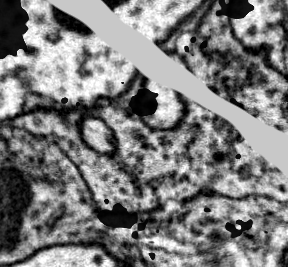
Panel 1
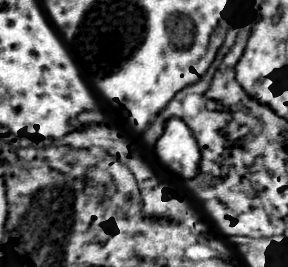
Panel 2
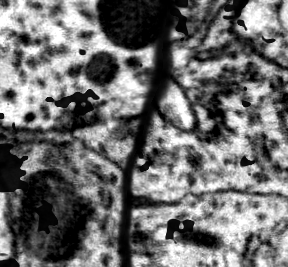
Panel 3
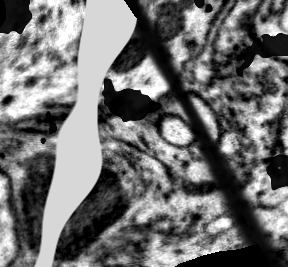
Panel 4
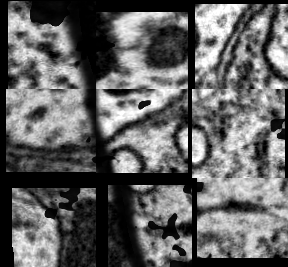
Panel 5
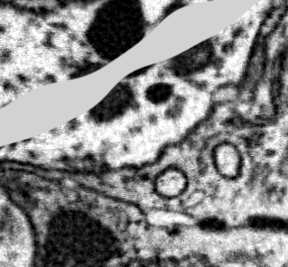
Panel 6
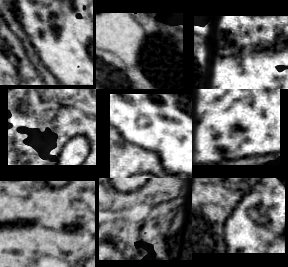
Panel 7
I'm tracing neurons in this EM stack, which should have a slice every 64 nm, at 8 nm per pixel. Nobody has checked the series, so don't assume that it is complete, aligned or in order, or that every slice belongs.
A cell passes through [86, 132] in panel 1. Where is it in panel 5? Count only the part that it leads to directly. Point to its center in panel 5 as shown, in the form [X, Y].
[126, 166]

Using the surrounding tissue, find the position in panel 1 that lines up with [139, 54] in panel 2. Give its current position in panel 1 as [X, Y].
[135, 1]

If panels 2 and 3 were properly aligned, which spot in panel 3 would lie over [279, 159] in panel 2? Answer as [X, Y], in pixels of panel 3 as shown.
[273, 109]

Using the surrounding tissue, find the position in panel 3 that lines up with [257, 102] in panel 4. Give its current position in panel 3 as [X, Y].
[237, 91]

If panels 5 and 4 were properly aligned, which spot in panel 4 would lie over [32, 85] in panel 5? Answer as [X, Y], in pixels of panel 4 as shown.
[0, 59]

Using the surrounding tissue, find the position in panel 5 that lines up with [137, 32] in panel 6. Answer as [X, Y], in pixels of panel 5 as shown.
[105, 57]

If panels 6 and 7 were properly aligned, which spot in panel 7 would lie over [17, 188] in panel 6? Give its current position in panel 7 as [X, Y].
[246, 184]

